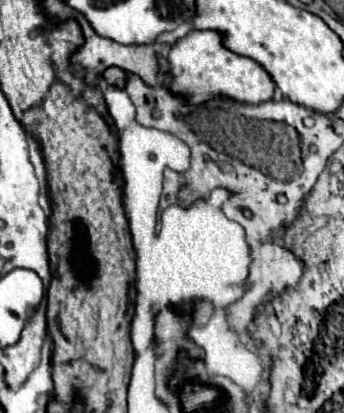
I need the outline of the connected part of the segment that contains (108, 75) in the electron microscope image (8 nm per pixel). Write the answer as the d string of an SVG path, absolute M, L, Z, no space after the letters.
M111 67L107 69L107 72L103 72L102 76L109 85L117 86L121 89L126 86L126 73L117 67Z

